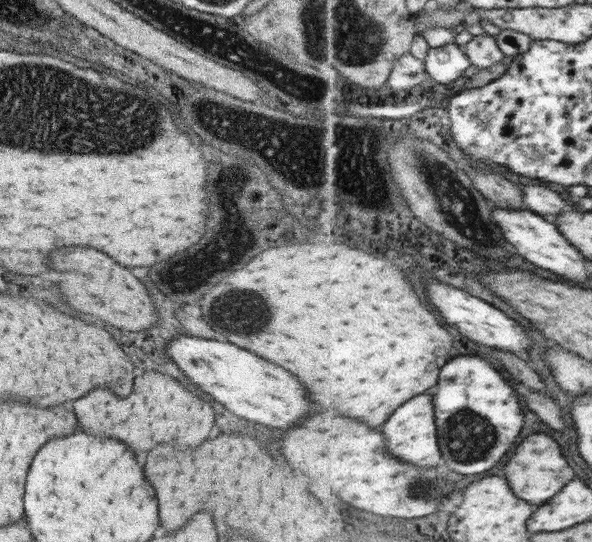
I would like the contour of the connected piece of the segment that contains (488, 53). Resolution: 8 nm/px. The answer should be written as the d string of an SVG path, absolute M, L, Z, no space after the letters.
M476 36L466 46L466 51L472 65L479 70L485 70L497 66L506 58L506 52L502 50L496 36Z

